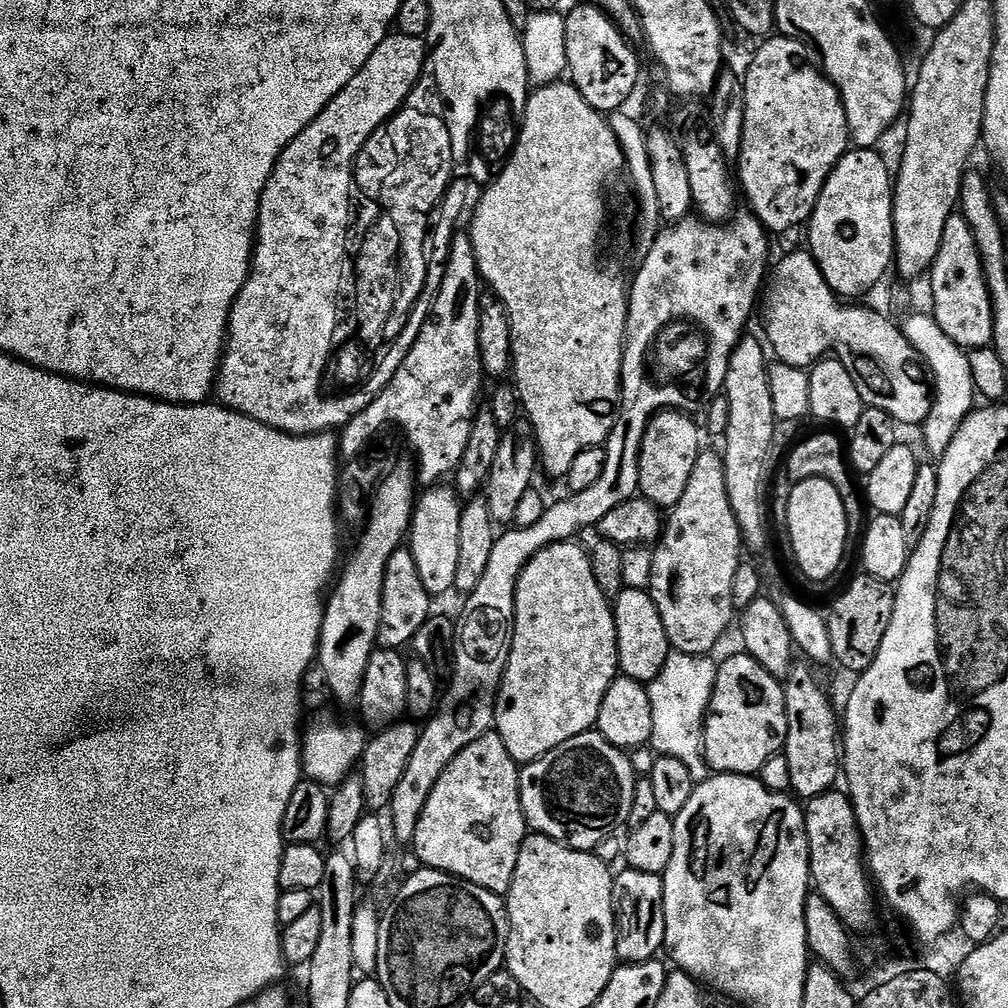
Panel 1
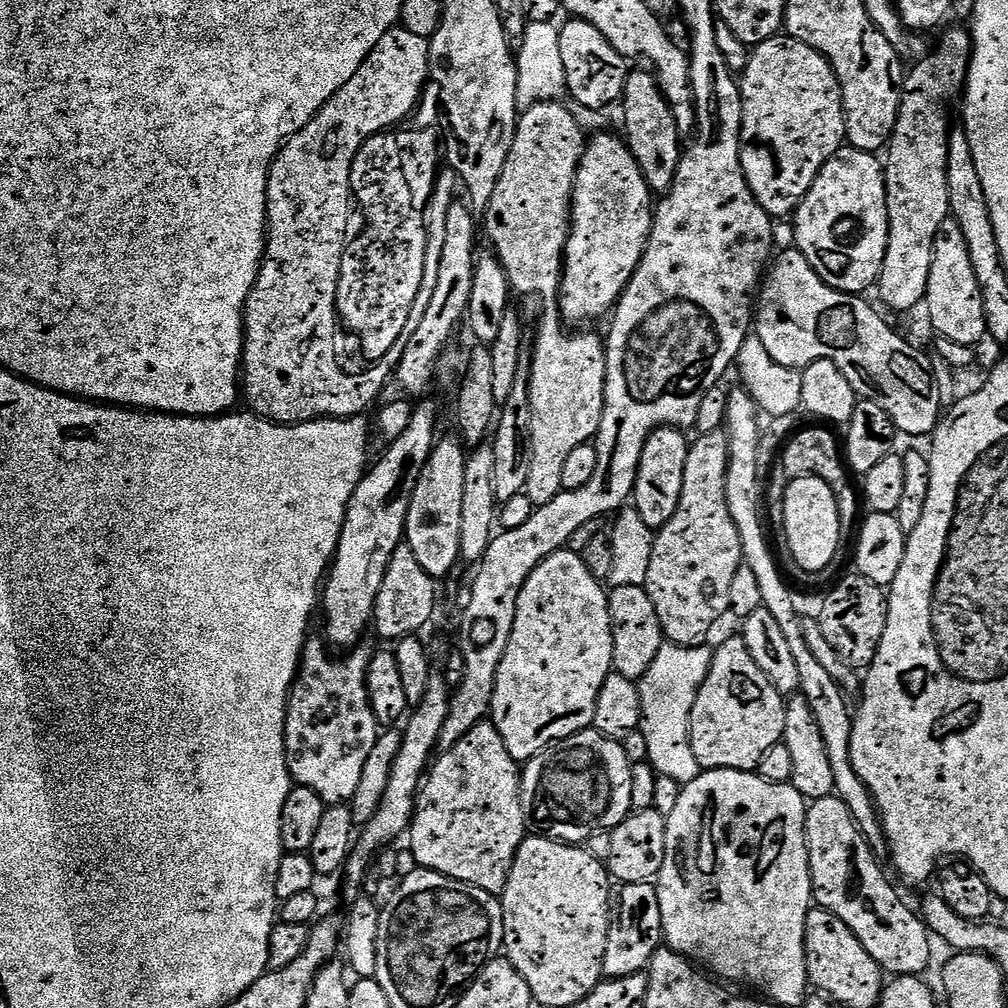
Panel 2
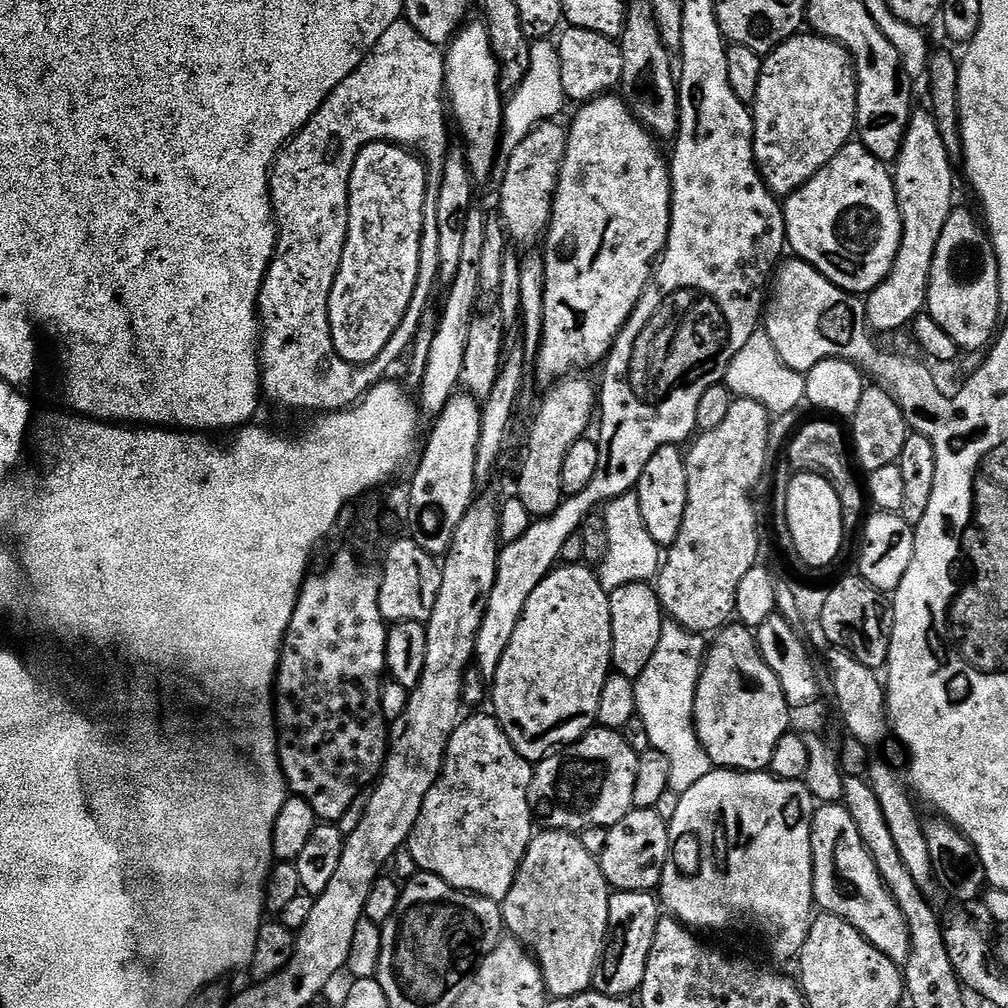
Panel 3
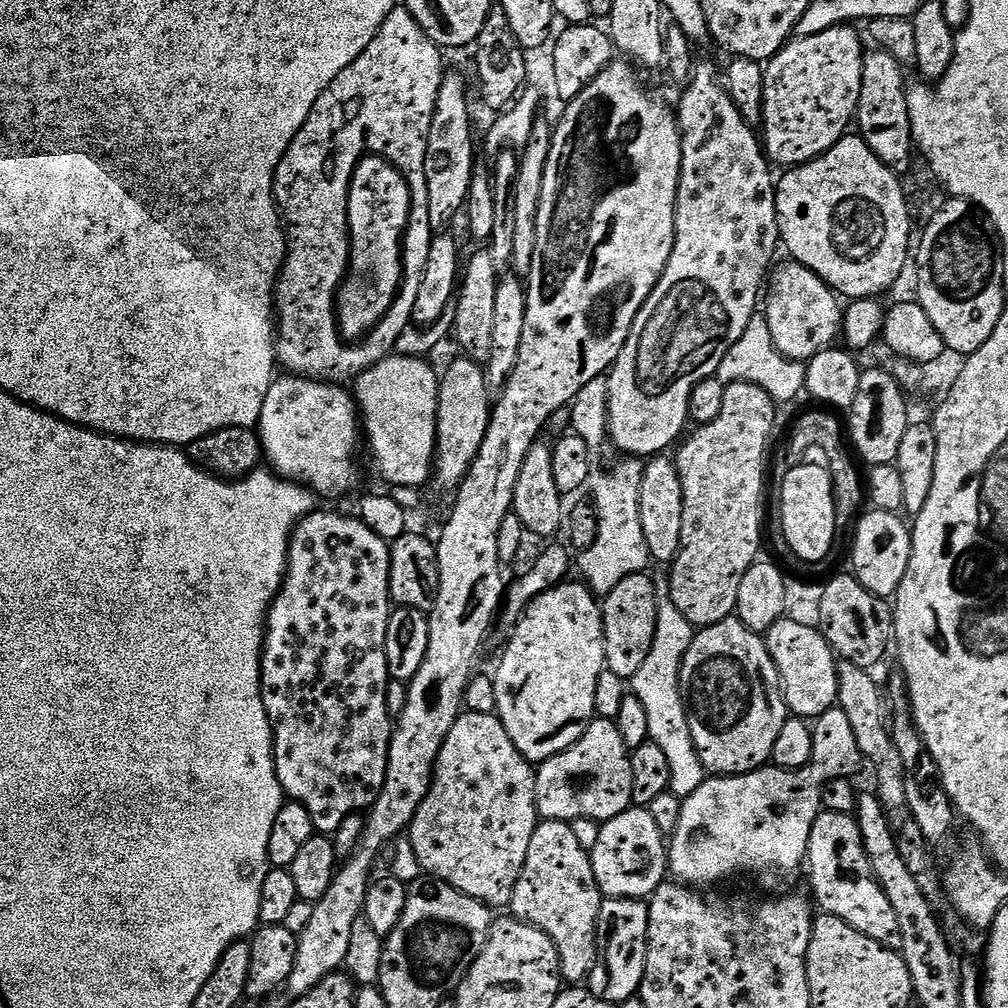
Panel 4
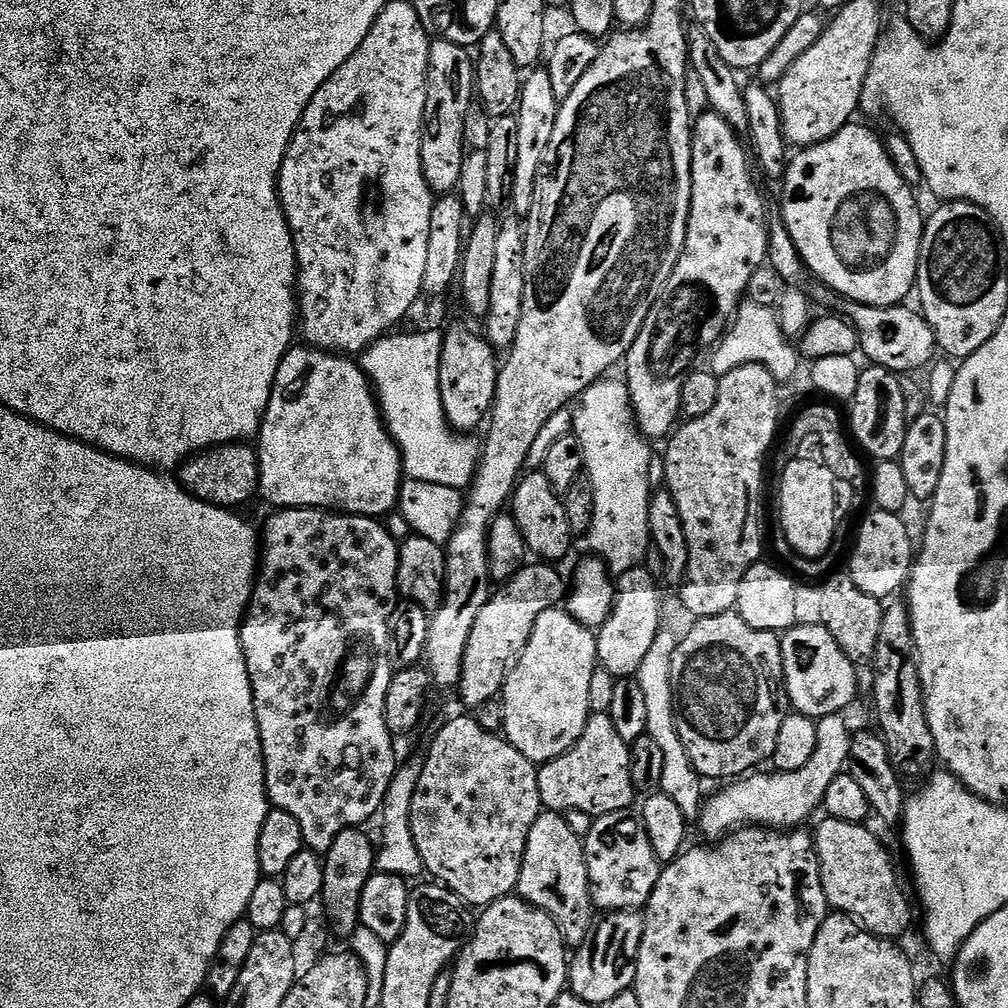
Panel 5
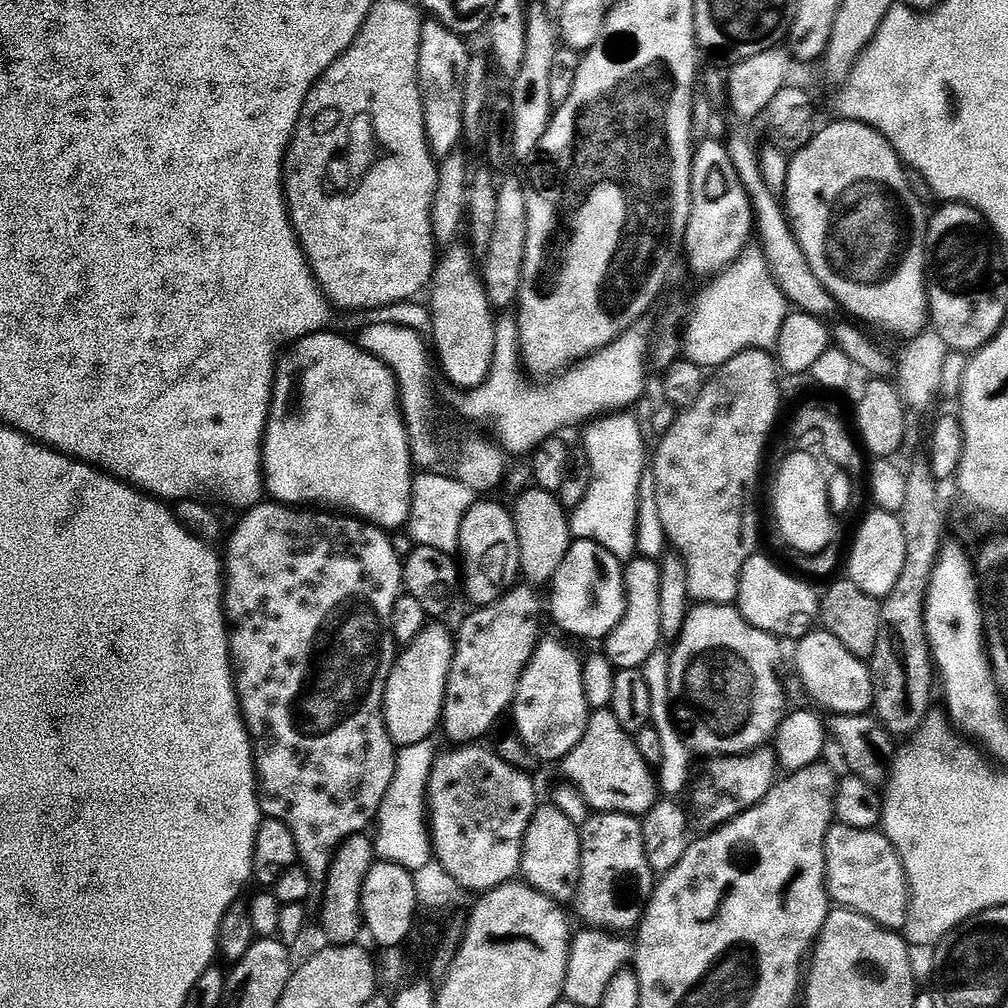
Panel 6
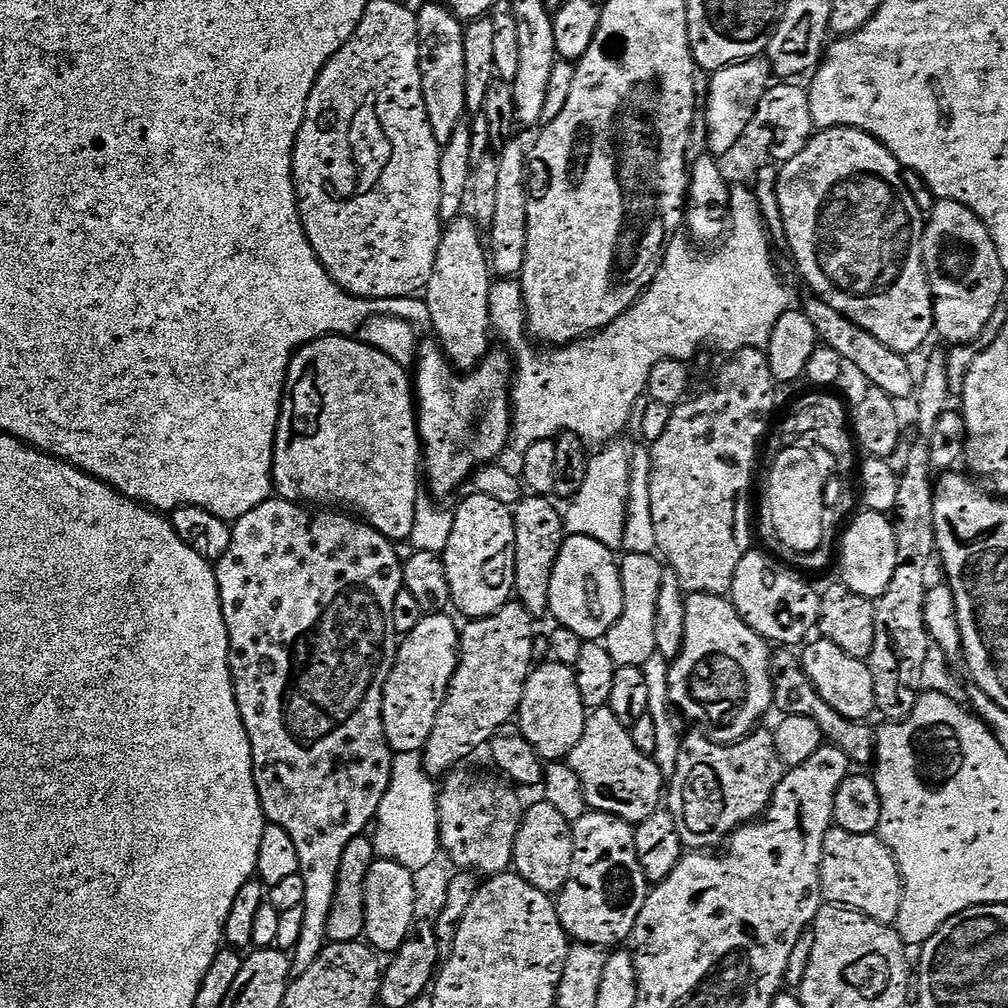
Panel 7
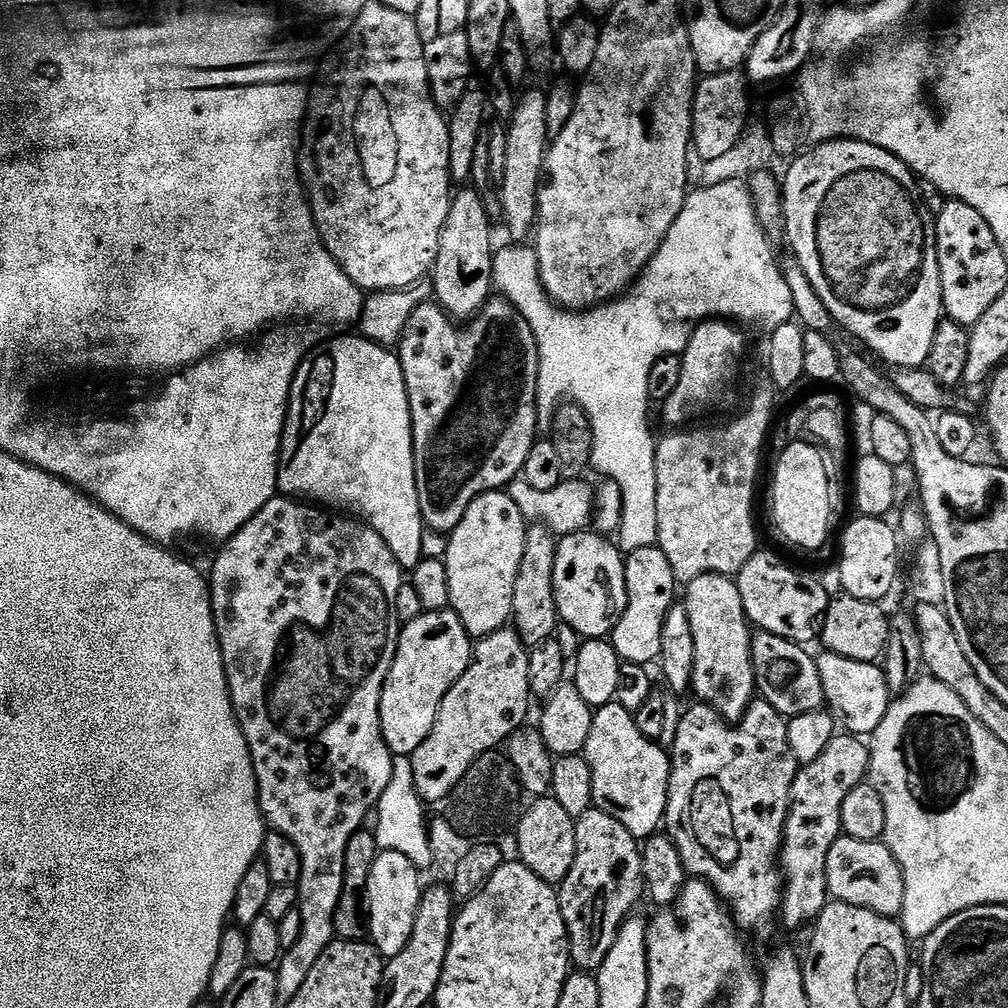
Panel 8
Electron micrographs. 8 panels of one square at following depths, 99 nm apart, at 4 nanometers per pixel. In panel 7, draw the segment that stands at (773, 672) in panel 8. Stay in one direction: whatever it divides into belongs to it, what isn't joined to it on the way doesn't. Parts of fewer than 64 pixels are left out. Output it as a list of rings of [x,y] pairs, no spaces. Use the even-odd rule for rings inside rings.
[[[776,650],[772,652],[773,705],[781,708],[784,716],[810,718],[810,722],[818,722],[818,730],[823,734],[825,741],[833,748],[841,748],[853,765],[871,765],[876,758],[877,729],[871,728],[871,723],[851,720],[838,714],[838,710],[834,710],[834,706],[830,706],[830,702],[826,702],[826,698],[818,694],[818,690],[812,685],[808,675],[804,673],[801,657],[797,653],[795,656],[792,652],[795,651]]]

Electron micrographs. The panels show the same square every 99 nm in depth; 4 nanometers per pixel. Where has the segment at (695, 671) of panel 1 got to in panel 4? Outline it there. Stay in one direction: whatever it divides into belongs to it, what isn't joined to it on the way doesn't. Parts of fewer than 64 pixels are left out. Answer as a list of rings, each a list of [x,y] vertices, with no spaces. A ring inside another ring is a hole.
[[[664,570],[655,573],[652,576],[654,590],[656,591],[656,629],[654,630],[654,642],[650,646],[650,654],[646,654],[646,662],[642,662],[638,674],[630,681],[630,692],[642,702],[642,707],[646,710],[646,721],[649,723],[648,739],[653,740],[655,744],[666,754],[666,759],[670,761],[670,791],[678,797],[686,797],[694,794],[698,786],[702,786],[706,779],[706,773],[702,762],[698,758],[698,750],[694,746],[694,738],[690,738],[690,726],[688,725],[688,715],[684,709],[684,696],[680,693],[680,671],[682,662],[686,658],[686,652],[690,650],[692,639],[696,637],[697,629],[674,606],[670,598],[670,582],[668,581],[669,573]]]

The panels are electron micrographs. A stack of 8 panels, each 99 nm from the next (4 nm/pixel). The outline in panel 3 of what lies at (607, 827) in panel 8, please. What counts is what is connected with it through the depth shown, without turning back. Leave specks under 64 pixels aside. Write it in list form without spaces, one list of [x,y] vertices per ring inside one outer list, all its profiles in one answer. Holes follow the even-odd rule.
[[[633,808],[613,828],[608,829],[606,846],[598,858],[600,869],[609,885],[621,892],[652,892],[659,889],[668,861],[669,821],[663,820],[655,808]]]

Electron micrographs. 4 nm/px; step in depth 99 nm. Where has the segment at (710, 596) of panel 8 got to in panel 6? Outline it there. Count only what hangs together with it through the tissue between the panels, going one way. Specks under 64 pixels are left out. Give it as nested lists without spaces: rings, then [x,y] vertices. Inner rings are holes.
[[[696,604],[687,609],[684,625],[680,628],[680,641],[676,644],[676,649],[671,649],[668,665],[670,666],[670,682],[668,683],[668,699],[670,701],[670,711],[672,719],[678,725],[679,731],[682,733],[684,745],[688,748],[689,753],[696,752],[703,758],[715,758],[717,756],[742,756],[751,754],[757,750],[763,749],[764,744],[773,739],[778,730],[778,726],[783,722],[786,715],[786,707],[784,708],[784,684],[780,681],[780,647],[781,641],[775,636],[766,634],[762,630],[758,630],[754,626],[750,626],[750,622],[746,622],[746,618],[741,614],[740,609],[730,604]]]

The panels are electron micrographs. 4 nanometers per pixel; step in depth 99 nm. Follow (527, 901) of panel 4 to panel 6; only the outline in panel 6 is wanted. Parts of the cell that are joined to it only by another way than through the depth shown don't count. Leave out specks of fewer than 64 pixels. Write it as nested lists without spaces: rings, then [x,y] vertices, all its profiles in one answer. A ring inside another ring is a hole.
[[[551,802],[541,803],[532,815],[524,835],[524,853],[520,859],[523,879],[557,904],[575,901],[580,886],[580,828]]]

